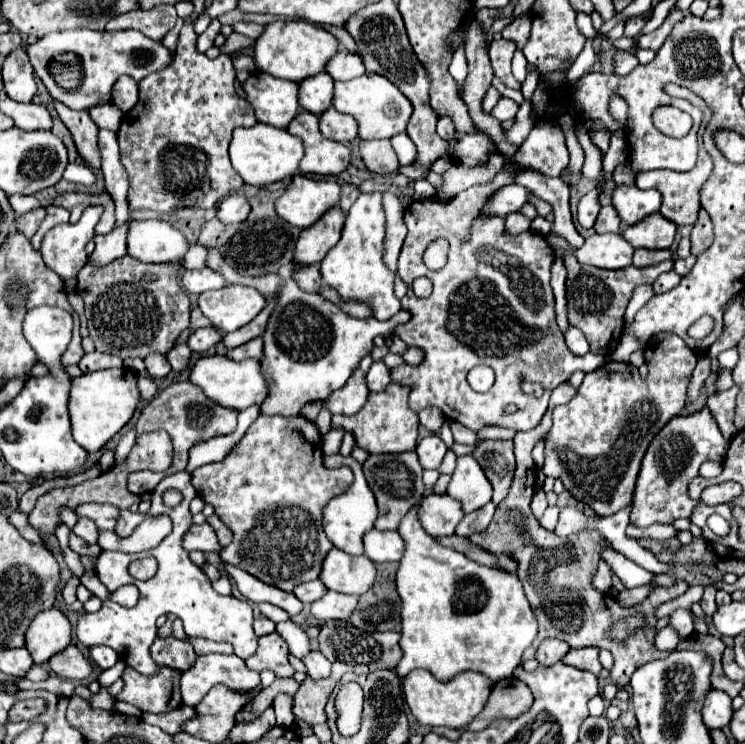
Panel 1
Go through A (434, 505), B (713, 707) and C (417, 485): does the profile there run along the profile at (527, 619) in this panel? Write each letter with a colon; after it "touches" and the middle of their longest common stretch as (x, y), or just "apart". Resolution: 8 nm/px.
A: touches (422, 526)
B: apart
C: touches (404, 517)

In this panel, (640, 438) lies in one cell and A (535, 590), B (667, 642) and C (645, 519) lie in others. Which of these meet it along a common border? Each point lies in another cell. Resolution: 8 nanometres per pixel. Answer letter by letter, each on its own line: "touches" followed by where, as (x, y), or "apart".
A: touches (555, 407)
B: apart
C: touches (644, 454)

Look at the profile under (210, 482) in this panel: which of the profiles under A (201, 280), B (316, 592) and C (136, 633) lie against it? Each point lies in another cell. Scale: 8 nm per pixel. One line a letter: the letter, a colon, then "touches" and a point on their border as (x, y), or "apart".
A: apart
B: touches (303, 583)
C: touches (193, 485)

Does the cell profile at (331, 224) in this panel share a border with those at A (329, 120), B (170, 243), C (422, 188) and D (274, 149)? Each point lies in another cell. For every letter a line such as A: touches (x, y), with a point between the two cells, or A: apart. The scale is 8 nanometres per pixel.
A: apart
B: apart
C: apart
D: apart

